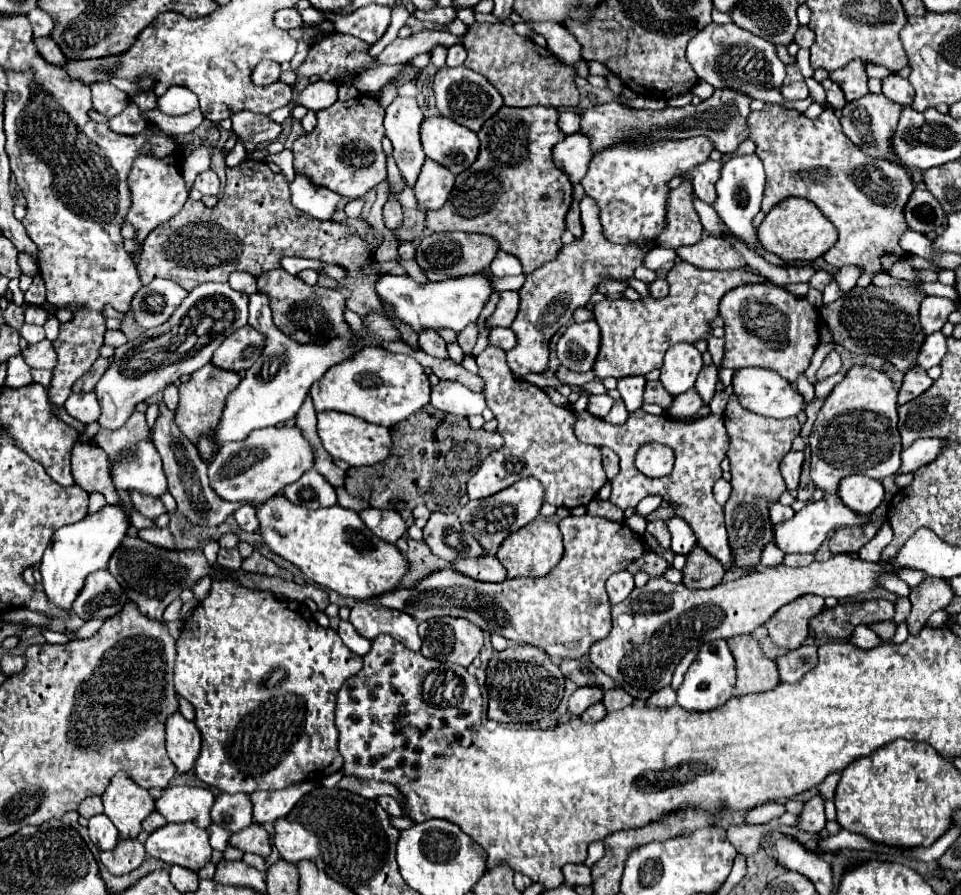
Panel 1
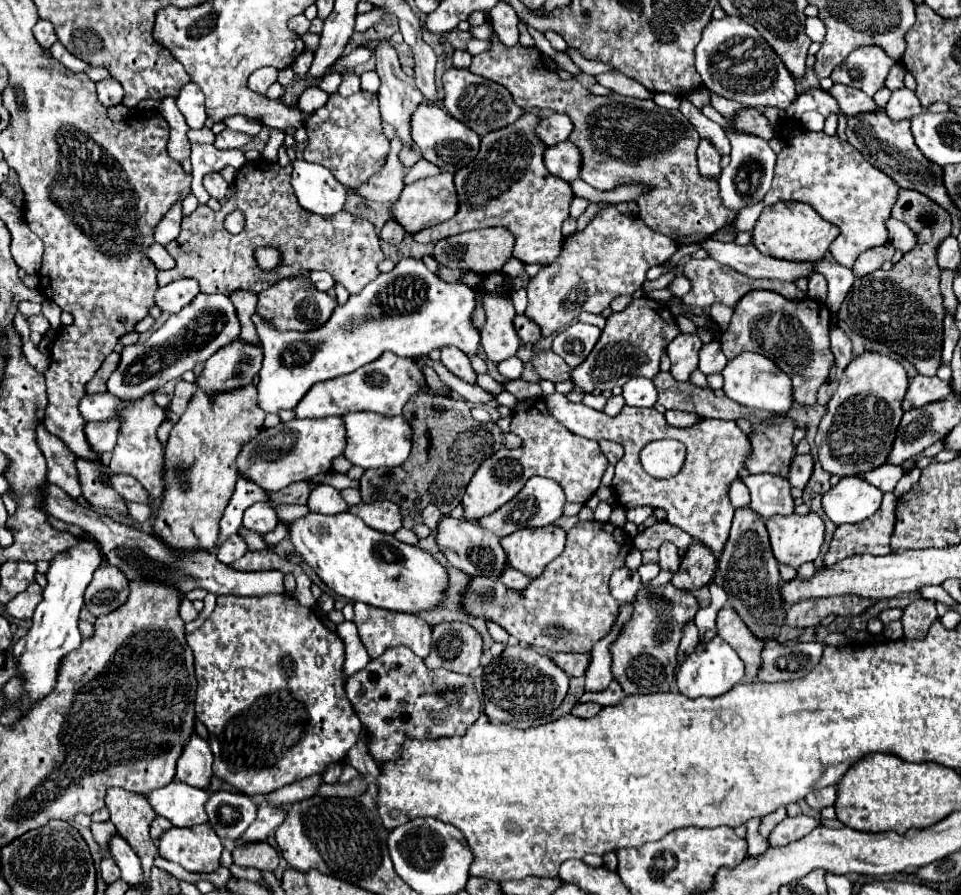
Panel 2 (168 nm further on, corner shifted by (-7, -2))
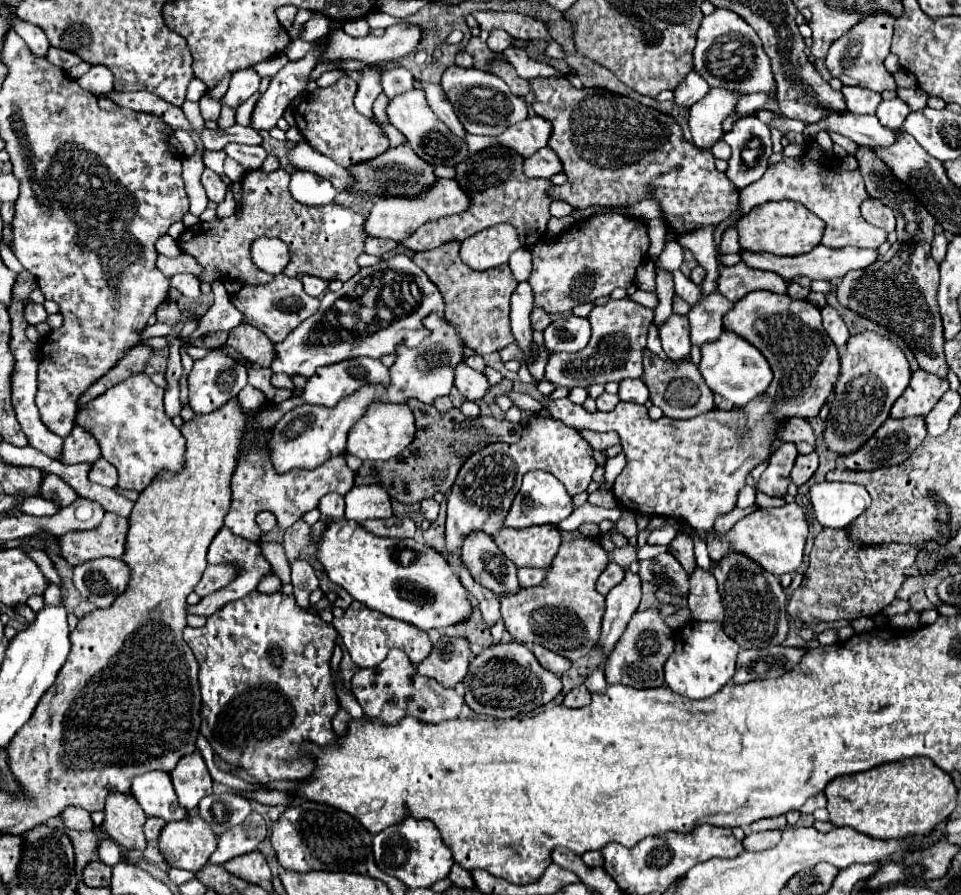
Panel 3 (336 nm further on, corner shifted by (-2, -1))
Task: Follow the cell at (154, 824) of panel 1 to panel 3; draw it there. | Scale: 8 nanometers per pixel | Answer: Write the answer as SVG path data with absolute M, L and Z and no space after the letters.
M148 818L146 820L146 824L144 824L144 834L146 834L146 838L148 840L154 840L154 838L158 838L160 836L160 830L164 828L164 820L162 818Z

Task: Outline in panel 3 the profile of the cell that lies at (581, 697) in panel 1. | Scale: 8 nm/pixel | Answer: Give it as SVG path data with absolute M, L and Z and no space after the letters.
M626 572L626 578L622 584L618 584L614 590L606 596L606 612L602 620L600 638L596 640L596 646L600 646L602 654L610 654L614 644L624 634L630 618L638 610L642 598L642 580L638 574Z

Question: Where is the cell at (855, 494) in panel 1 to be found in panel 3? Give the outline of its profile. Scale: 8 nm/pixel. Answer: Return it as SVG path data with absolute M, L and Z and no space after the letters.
M820 482L810 488L810 502L814 516L822 526L848 528L868 510L872 498L860 484Z

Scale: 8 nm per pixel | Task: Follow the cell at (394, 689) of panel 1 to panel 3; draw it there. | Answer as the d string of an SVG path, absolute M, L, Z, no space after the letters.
M394 648L388 656L374 668L360 668L352 676L352 694L364 708L366 718L380 720L388 726L398 724L406 716L414 716L422 722L444 722L460 718L464 708L464 696L454 688L446 688L434 678L424 678L418 674L410 658Z

